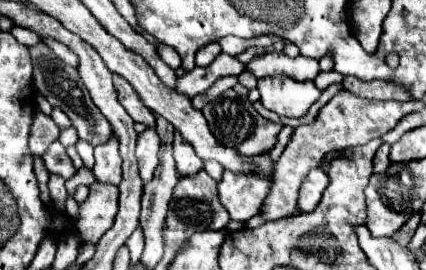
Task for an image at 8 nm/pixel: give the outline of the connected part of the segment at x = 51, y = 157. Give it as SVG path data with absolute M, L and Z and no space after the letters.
M59 142L53 144L53 146L49 148L49 152L45 152L43 162L45 162L45 166L47 166L47 170L49 170L51 174L61 174L65 180L75 174L75 166L71 164L69 156L65 154L65 148L63 148Z

